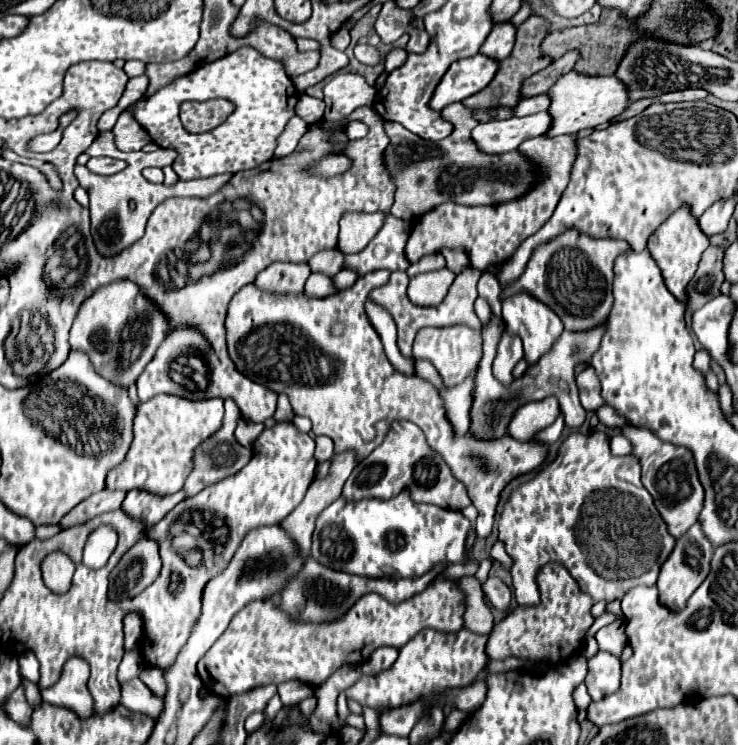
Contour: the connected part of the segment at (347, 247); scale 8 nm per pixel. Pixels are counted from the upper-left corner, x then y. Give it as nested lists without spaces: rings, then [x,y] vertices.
[[[347,213],[341,218],[337,248],[343,254],[361,252],[383,225],[385,213]]]

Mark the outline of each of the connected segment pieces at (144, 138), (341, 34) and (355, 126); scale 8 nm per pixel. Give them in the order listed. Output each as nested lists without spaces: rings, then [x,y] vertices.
[[[131,110],[121,112],[117,124],[113,126],[113,134],[117,148],[123,152],[141,150],[145,144],[151,142],[149,132],[135,120],[135,116],[131,116]]]
[[[339,28],[339,32],[335,32],[331,36],[331,46],[337,50],[345,50],[349,46],[351,38],[349,38],[349,30],[347,28]]]
[[[349,122],[349,126],[347,126],[347,134],[349,134],[351,140],[363,138],[363,136],[367,136],[367,132],[369,132],[369,130],[365,128],[363,122]]]

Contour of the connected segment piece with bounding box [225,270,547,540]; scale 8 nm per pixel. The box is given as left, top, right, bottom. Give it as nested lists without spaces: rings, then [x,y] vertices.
[[[387,270],[369,272],[367,276],[357,278],[353,288],[341,290],[327,298],[307,298],[303,294],[273,296],[257,290],[253,284],[245,286],[233,296],[225,320],[229,358],[233,360],[237,370],[249,376],[253,382],[263,384],[277,394],[281,392],[287,394],[293,412],[313,422],[313,434],[329,436],[335,442],[335,454],[355,452],[357,458],[363,460],[385,440],[385,434],[395,420],[409,420],[417,424],[425,432],[431,448],[435,448],[443,456],[443,460],[451,464],[455,478],[467,486],[469,498],[473,506],[479,510],[475,522],[477,540],[487,538],[493,528],[493,516],[501,490],[515,476],[537,468],[547,456],[547,446],[539,442],[519,442],[511,436],[503,436],[499,440],[489,440],[489,442],[475,440],[473,436],[463,436],[463,438],[453,436],[437,388],[419,376],[405,376],[397,372],[385,356],[379,334],[375,332],[375,328],[371,328],[371,320],[367,320],[367,312],[365,312],[367,296],[373,288],[383,286],[389,280],[389,274],[391,272]]]

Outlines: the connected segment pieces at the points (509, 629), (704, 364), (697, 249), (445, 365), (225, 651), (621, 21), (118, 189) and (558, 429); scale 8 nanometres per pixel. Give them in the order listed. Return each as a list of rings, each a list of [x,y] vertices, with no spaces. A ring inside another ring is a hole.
[[[551,562],[543,566],[537,576],[537,582],[541,590],[541,604],[533,608],[521,608],[521,606],[515,608],[489,634],[487,656],[491,660],[517,656],[517,658],[527,658],[527,660],[547,662],[549,666],[557,666],[579,650],[587,628],[593,624],[589,612],[593,600],[579,590],[577,582],[561,564]]]
[[[701,348],[701,350],[695,354],[695,362],[693,362],[693,366],[695,366],[697,370],[701,370],[703,374],[707,374],[707,370],[709,370],[709,362],[711,362],[709,352],[707,352],[705,348]]]
[[[685,206],[675,210],[649,238],[647,250],[651,252],[653,260],[661,268],[661,274],[665,278],[665,284],[669,292],[675,292],[677,300],[685,300],[685,286],[693,278],[697,270],[697,262],[701,260],[701,254],[709,248],[709,238],[705,232],[699,228],[699,222],[695,216],[691,216],[691,210]]]
[[[449,326],[449,328],[421,328],[417,332],[415,344],[413,344],[413,358],[425,358],[433,362],[433,366],[439,370],[443,382],[447,388],[461,384],[477,366],[477,360],[481,360],[482,335],[477,334],[469,326]]]
[[[443,578],[399,604],[391,604],[379,594],[367,594],[341,620],[331,624],[297,624],[283,616],[275,604],[251,602],[233,617],[225,632],[199,660],[199,676],[211,694],[225,698],[291,678],[319,686],[343,662],[365,660],[379,646],[403,648],[423,628],[437,632],[461,630],[463,610],[463,596],[455,580]],[[355,650],[357,656],[353,656]]]
[[[605,10],[597,26],[577,26],[577,28],[567,28],[561,32],[551,32],[543,44],[541,50],[543,54],[551,56],[551,60],[561,58],[565,52],[577,50],[579,60],[575,64],[575,72],[579,74],[591,74],[591,76],[611,76],[621,62],[627,46],[635,40],[635,24],[627,24],[627,20],[615,12],[615,10]]]
[[[139,152],[123,172],[117,172],[113,176],[99,176],[99,174],[89,172],[85,166],[77,166],[77,180],[83,188],[87,188],[89,200],[91,200],[91,234],[93,234],[97,250],[103,256],[113,256],[113,254],[129,248],[131,244],[135,244],[145,234],[145,226],[147,226],[151,212],[163,200],[167,200],[171,196],[207,198],[229,182],[229,174],[219,174],[219,176],[205,178],[205,180],[189,180],[189,182],[179,180],[177,186],[171,186],[171,188],[165,184],[153,184],[143,178],[141,170],[155,162],[157,162],[157,154],[141,154]],[[131,200],[135,202],[135,210],[129,208]]]
[[[560,413],[557,420],[551,426],[540,431],[535,436],[535,440],[550,445],[560,438],[564,426],[565,426],[564,416],[562,413]]]

